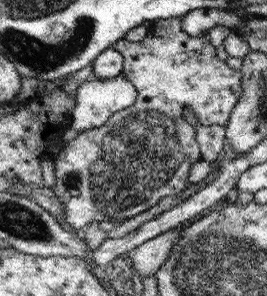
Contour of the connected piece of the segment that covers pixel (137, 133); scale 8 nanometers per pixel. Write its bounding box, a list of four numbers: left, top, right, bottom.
[52,18,244,233]

